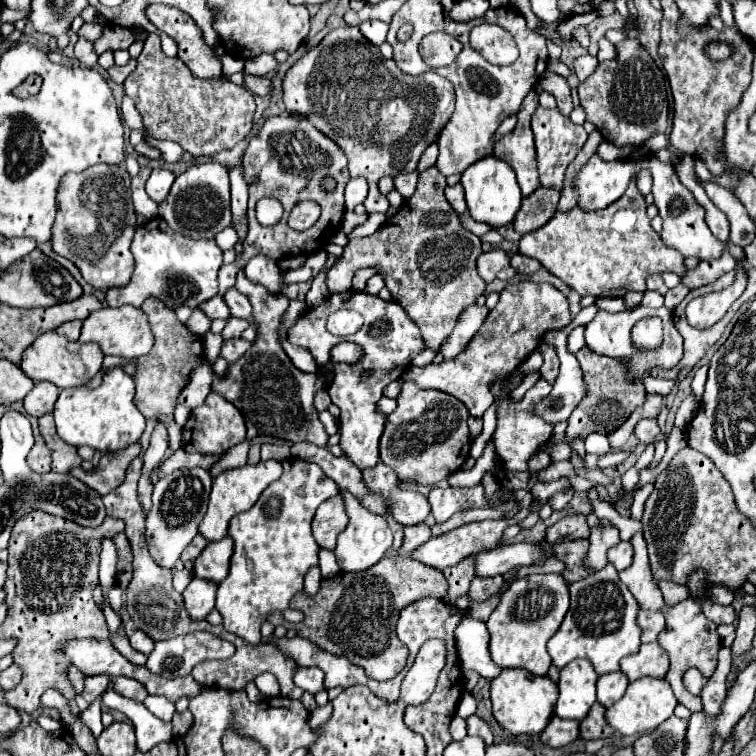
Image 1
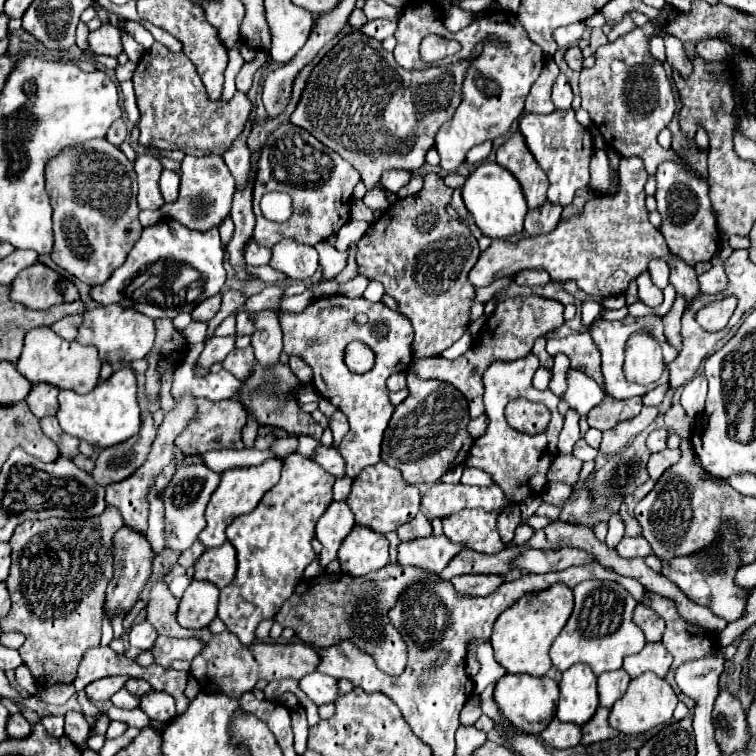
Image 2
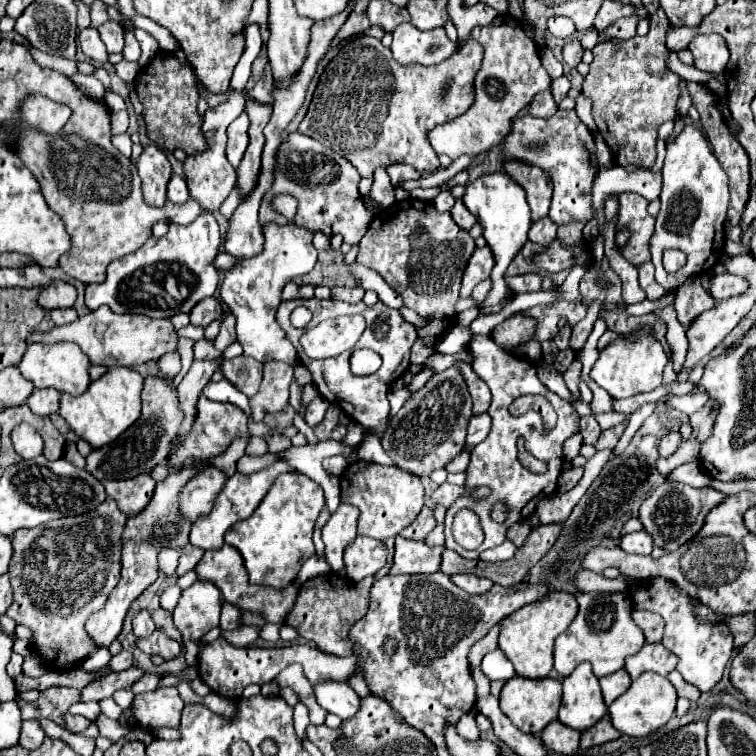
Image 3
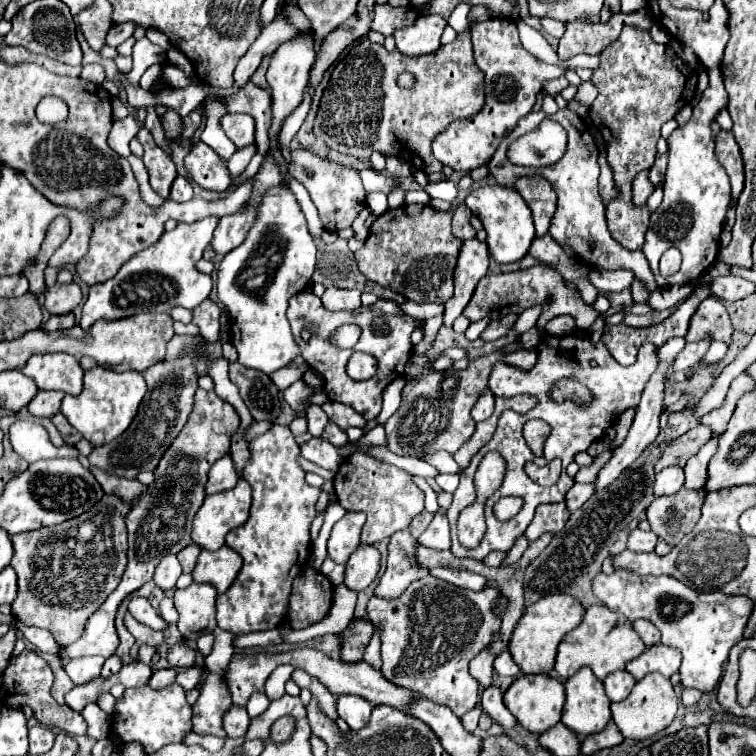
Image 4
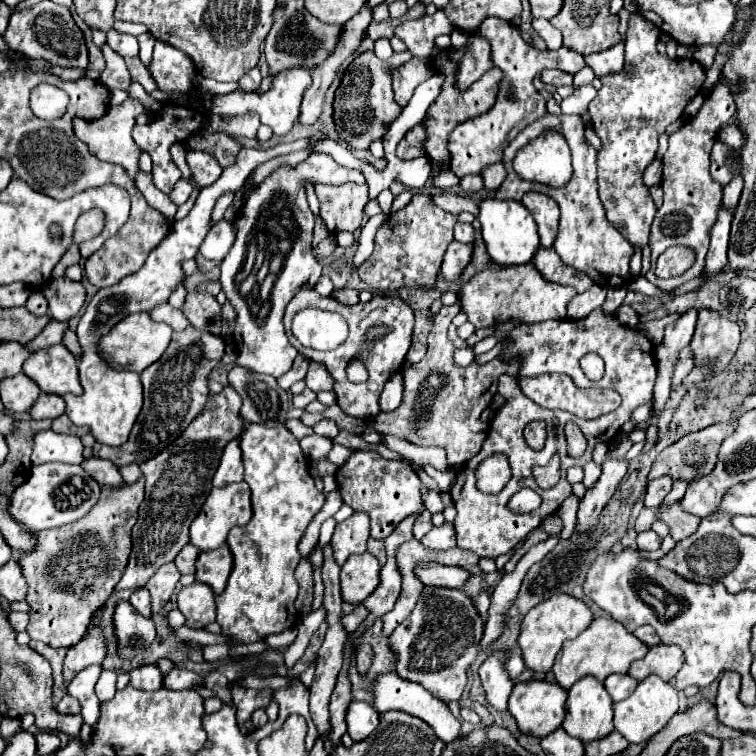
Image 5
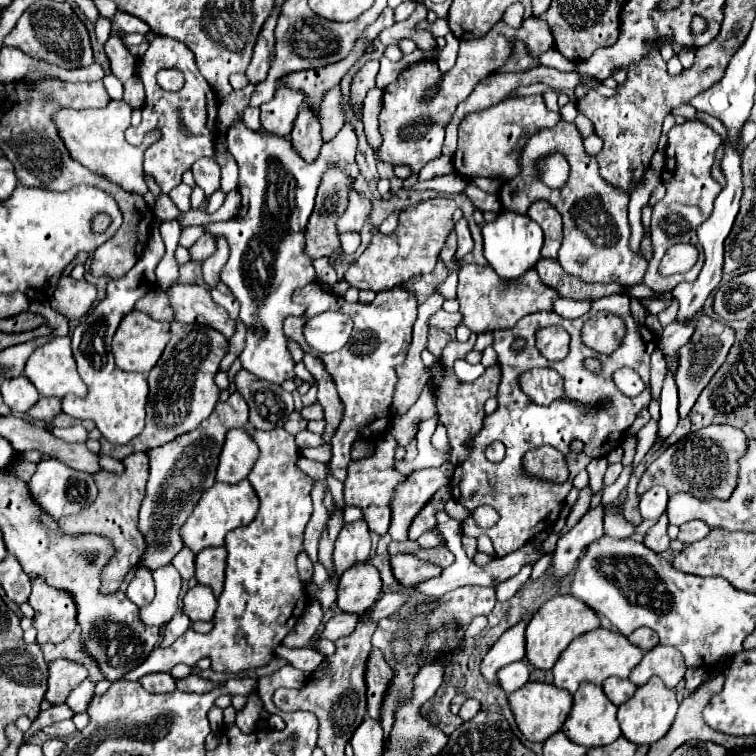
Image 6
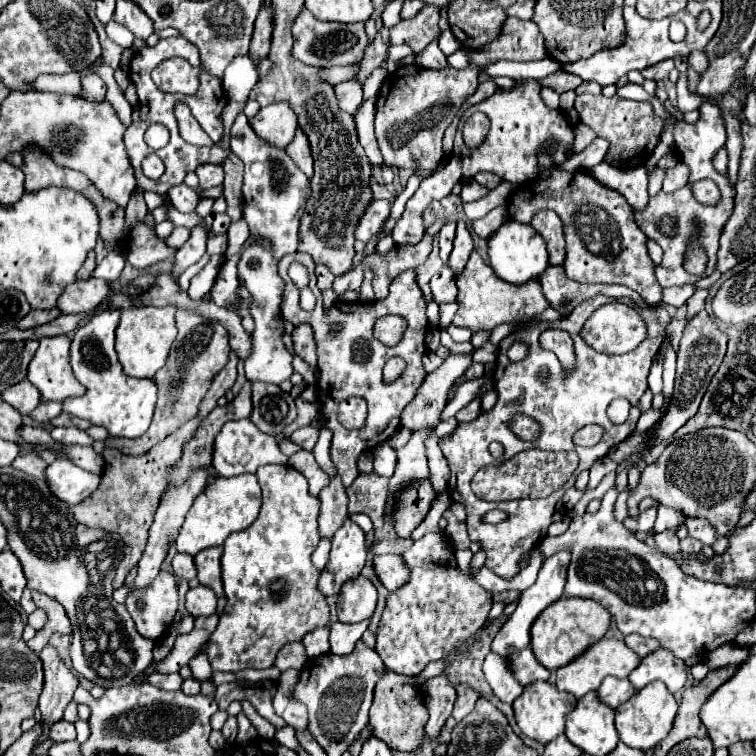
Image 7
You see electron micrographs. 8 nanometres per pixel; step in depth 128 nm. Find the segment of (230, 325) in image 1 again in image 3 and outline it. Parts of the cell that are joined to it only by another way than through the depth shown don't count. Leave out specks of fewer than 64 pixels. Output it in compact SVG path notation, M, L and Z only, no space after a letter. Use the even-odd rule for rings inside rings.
M222 356L216 360L194 360L192 368L180 382L178 404L180 404L180 412L184 414L184 420L180 424L180 432L176 432L176 440L172 440L172 444L170 444L168 456L184 442L184 436L188 436L188 428L192 428L192 420L196 420L196 400L198 400L202 388L206 386L206 382L218 370L220 360L222 360ZM150 472L140 474L130 480L112 480L104 482L106 494L116 500L118 508L130 518L136 516L136 512L142 512L148 506L148 500L152 498L156 482L152 480Z

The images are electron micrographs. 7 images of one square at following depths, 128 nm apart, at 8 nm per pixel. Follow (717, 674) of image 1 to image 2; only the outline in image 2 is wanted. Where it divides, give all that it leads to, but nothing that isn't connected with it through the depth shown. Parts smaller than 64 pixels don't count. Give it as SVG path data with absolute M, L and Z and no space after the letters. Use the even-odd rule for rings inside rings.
M720 688L712 716L714 716L716 740L720 744L722 754L744 750L748 742L746 716L742 704L728 692L728 688Z

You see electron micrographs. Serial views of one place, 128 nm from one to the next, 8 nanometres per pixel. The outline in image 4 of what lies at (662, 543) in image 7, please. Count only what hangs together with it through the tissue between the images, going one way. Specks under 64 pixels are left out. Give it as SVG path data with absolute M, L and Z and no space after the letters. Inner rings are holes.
M720 436L713 437L704 448L700 448L700 452L696 456L692 456L692 460L688 460L688 464L684 466L684 474L686 474L686 488L700 488L706 484L706 466L708 460L712 458L712 454L716 452L716 440ZM636 528L630 532L628 538L628 550L632 552L652 552L658 541L658 536L650 531L643 531Z

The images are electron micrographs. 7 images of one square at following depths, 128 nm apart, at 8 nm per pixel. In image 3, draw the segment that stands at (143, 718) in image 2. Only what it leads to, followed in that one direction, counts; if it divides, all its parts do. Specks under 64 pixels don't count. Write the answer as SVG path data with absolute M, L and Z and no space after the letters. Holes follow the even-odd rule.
M112 698L102 700L102 702L100 702L100 708L102 708L102 712L104 712L108 718L112 718L112 720L118 720L120 714L122 714L122 710L116 706L116 702L114 702Z

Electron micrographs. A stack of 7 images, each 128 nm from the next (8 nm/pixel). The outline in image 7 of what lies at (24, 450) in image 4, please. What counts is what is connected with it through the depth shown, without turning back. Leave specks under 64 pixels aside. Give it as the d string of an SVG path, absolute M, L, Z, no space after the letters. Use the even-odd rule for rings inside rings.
M70 426L70 428L52 428L52 438L62 444L92 444L94 440L88 436L88 432Z

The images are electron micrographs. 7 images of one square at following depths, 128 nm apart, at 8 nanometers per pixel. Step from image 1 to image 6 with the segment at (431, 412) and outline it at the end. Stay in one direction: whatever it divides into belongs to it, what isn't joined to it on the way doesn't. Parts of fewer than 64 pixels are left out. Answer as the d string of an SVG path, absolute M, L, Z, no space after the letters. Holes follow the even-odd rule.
M454 232L448 236L448 240L446 240L446 246L442 248L442 252L440 252L440 260L442 262L446 262L446 264L450 264L450 262L454 262L454 254L456 254L456 236L454 236ZM430 328L428 334L428 350L434 354L434 362L430 366L430 382L434 384L434 396L436 396L436 416L438 416L438 424L446 426L448 430L448 438L450 438L450 446L452 446L452 462L454 466L458 466L460 462L464 462L464 456L468 456L468 442L472 440L472 436L476 436L476 432L480 432L482 428L482 420L484 420L484 404L488 398L496 396L498 392L498 382L500 382L500 368L498 365L489 367L485 373L473 382L460 382L454 374L452 368L446 368L442 364L442 352L444 348L452 342L450 334L446 334L440 328Z

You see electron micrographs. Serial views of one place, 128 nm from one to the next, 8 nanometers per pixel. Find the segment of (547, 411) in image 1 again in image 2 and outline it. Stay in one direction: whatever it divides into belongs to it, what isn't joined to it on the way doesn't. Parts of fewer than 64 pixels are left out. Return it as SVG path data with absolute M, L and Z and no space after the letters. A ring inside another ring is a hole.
M570 368L566 372L566 382L568 382L568 388L562 394L562 400L568 402L568 406L578 414L586 414L592 406L600 404L604 398L600 386L576 368Z

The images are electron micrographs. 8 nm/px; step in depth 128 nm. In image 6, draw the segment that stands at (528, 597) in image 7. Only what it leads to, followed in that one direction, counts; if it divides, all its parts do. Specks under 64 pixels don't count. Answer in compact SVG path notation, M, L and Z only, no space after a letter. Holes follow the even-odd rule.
M598 504L598 506L590 508L568 534L560 536L556 550L554 550L554 560L550 564L556 578L562 578L568 572L572 572L574 562L578 560L582 550L588 544L600 540L600 536L604 536L602 518L604 518L604 510ZM526 616L524 622L506 630L504 636L500 636L500 640L486 652L486 656L480 664L480 674L488 680L488 684L500 688L500 684L496 680L496 672L500 668L504 668L506 664L512 664L512 662L524 658L524 652L526 652L524 650L524 628L526 628L528 620L530 618Z

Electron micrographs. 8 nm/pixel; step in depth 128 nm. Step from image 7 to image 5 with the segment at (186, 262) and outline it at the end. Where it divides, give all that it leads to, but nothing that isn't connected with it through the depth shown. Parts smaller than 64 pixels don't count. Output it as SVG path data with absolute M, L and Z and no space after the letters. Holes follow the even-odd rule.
M220 220L212 226L212 230L208 232L208 236L204 238L202 246L200 246L200 254L206 256L206 258L212 258L212 260L222 260L230 246L234 244L236 240L236 224L234 220Z

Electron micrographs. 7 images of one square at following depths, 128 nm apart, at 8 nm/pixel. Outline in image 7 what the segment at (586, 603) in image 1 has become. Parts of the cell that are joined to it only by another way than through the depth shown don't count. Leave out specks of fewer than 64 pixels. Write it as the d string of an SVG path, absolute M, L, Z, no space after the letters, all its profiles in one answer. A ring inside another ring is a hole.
M602 638L598 642L594 642L592 646L588 646L580 656L576 656L572 662L568 662L566 666L562 666L560 670L556 670L556 686L562 692L568 692L576 698L584 696L590 690L598 690L598 686L602 684L602 680L606 676L616 676L616 678L628 678L628 674L638 666L640 658L636 656L636 652L632 652L622 640L616 638Z

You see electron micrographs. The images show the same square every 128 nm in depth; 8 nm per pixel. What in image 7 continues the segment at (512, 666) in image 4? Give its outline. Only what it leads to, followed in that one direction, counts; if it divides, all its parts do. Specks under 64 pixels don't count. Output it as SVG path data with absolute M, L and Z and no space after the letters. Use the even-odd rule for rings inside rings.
M488 654L482 670L484 670L484 676L486 676L488 684L492 686L494 694L502 702L512 704L520 696L522 684L516 684L516 680L512 680L512 672L508 672L508 662L502 656Z

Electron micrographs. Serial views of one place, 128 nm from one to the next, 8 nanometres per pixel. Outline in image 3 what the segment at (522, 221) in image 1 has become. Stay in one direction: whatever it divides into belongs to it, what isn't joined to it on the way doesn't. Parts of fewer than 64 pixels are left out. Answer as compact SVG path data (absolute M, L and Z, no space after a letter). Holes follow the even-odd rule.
M546 216L544 220L532 222L532 228L530 228L530 232L528 232L528 238L530 238L532 242L540 244L540 246L546 246L548 242L552 242L552 240L556 238L556 230L558 230L558 226L552 224L550 216Z

